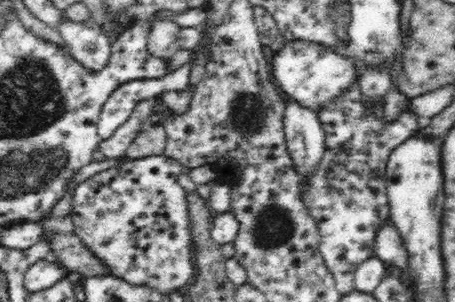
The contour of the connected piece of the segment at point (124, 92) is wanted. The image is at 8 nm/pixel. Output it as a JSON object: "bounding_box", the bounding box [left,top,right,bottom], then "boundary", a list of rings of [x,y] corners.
{"bounding_box":[97,47,197,140],"boundary":[[[197,47],[193,50],[192,57],[189,59],[189,62],[185,63],[184,66],[177,68],[170,77],[165,75],[159,79],[136,79],[135,81],[128,81],[128,83],[123,83],[123,85],[117,87],[117,89],[111,93],[111,97],[109,97],[107,102],[103,105],[97,122],[97,133],[101,136],[101,139],[104,140],[111,137],[119,125],[123,125],[123,123],[131,117],[133,109],[135,109],[135,106],[139,102],[151,98],[157,99],[161,96],[161,94],[168,91],[184,91],[190,85],[189,71],[191,71],[191,67],[193,67],[194,62],[196,61],[195,51],[197,51]]]}

